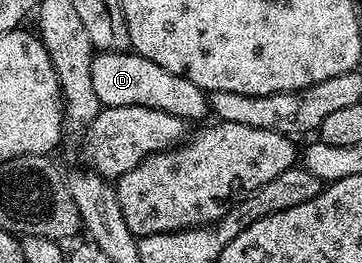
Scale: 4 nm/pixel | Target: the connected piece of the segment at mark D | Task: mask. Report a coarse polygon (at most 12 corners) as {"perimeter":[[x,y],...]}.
{"perimeter":[[128,51],[93,56],[102,108],[147,106],[184,121],[206,92]]}

